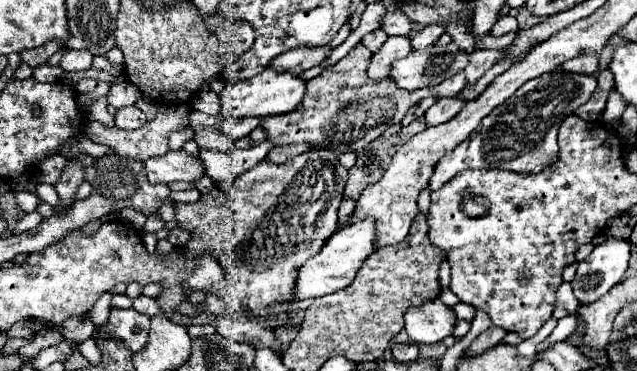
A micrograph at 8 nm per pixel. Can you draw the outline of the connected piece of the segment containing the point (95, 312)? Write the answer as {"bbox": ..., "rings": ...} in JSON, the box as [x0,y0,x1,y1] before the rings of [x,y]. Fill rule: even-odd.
{"bbox":[90,292,112,326],"rings":[[[110,292],[103,293],[92,307],[90,316],[96,326],[102,325],[108,320],[112,297]]]}

